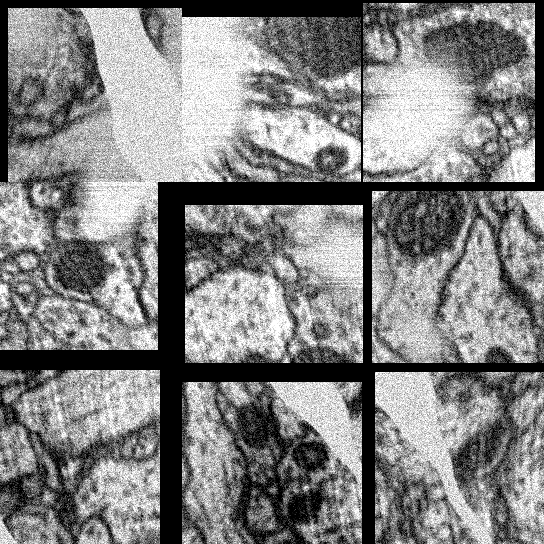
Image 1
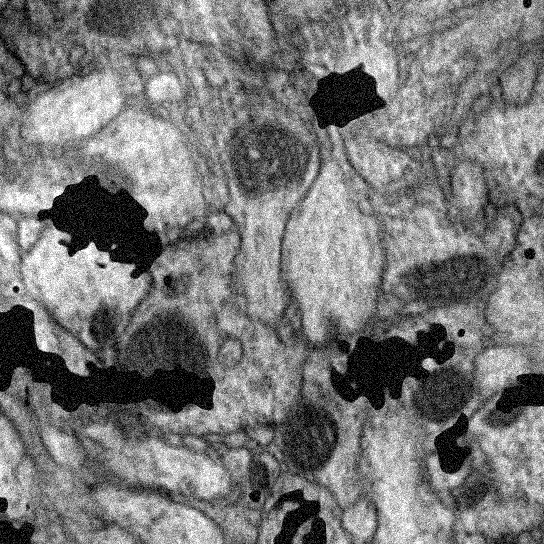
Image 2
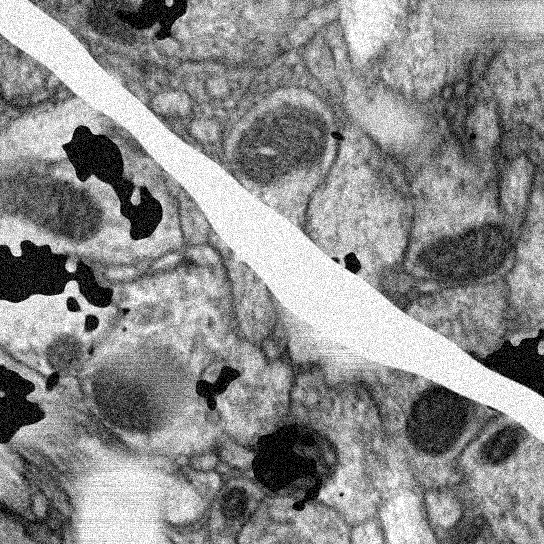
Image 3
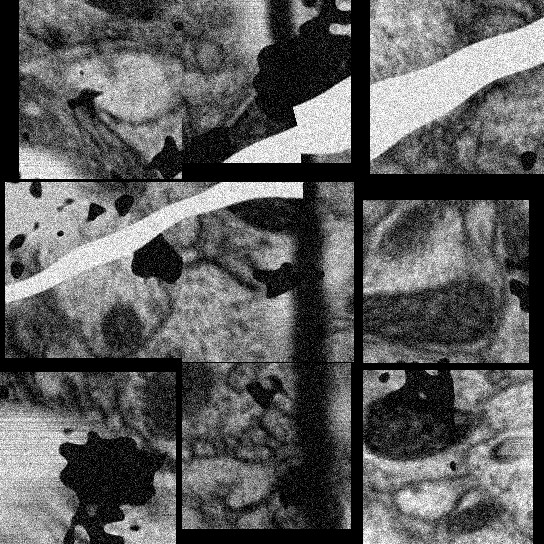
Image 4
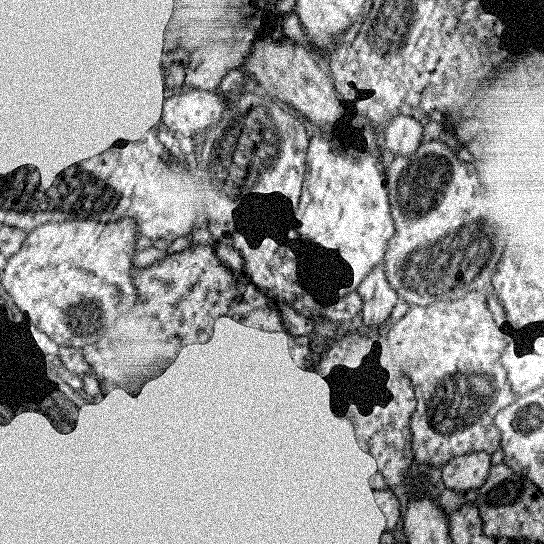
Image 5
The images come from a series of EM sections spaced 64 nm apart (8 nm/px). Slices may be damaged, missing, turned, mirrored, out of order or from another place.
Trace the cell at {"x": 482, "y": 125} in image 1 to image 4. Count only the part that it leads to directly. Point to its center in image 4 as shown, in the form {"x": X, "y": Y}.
{"x": 198, "y": 88}

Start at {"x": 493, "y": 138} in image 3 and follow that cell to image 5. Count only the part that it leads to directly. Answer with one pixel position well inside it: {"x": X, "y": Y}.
{"x": 468, "y": 130}

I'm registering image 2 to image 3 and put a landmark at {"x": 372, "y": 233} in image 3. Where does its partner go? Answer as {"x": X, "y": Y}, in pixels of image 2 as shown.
{"x": 349, "y": 247}

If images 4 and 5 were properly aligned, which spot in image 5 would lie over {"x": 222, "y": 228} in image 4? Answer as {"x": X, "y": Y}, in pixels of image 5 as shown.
{"x": 214, "y": 210}

